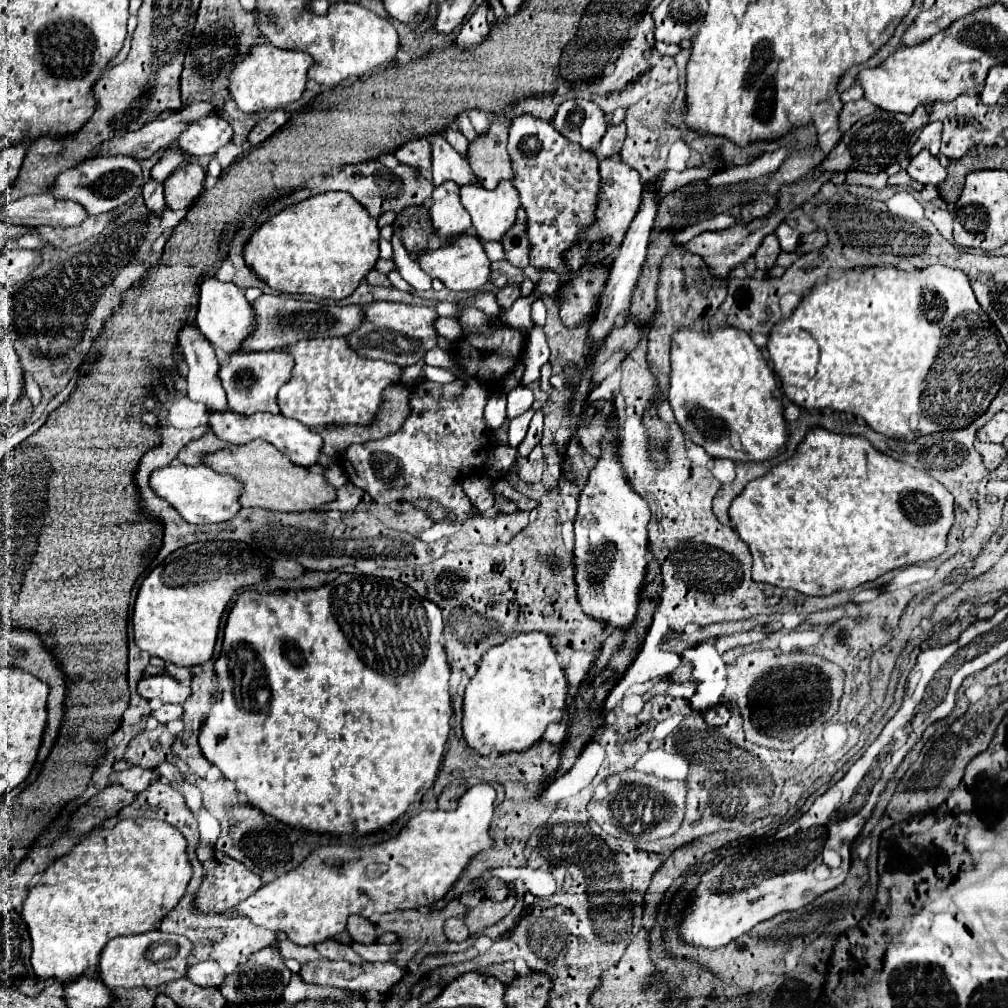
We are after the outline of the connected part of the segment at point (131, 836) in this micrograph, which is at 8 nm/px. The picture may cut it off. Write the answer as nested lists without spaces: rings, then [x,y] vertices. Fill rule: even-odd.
[[[122,819],[112,829],[94,829],[72,847],[64,857],[48,863],[40,873],[40,881],[28,889],[22,903],[22,917],[32,939],[32,969],[40,979],[54,977],[60,983],[94,973],[100,951],[108,939],[118,935],[146,933],[154,923],[164,919],[168,911],[182,899],[190,881],[192,867],[186,855],[186,839],[166,821],[158,819]]]

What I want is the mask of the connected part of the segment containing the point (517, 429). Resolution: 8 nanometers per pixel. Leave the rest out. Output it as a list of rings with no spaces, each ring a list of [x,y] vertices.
[[[534,409],[522,413],[520,417],[508,419],[508,443],[510,443],[514,449],[522,443],[522,439],[524,439],[524,435],[526,435],[526,431],[528,431],[528,425],[530,425],[530,419],[532,419],[532,417],[534,417]]]

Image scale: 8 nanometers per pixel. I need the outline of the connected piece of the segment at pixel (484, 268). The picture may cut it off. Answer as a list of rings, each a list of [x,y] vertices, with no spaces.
[[[468,233],[452,237],[436,251],[422,253],[418,257],[418,265],[422,271],[426,271],[434,279],[440,279],[452,291],[478,291],[490,279],[490,259],[486,257],[486,251],[482,243],[476,239],[476,235]]]

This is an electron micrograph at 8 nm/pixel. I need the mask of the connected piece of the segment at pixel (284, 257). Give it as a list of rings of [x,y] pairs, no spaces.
[[[320,193],[262,223],[244,245],[246,265],[272,289],[320,299],[348,297],[378,261],[380,229],[348,193]]]

